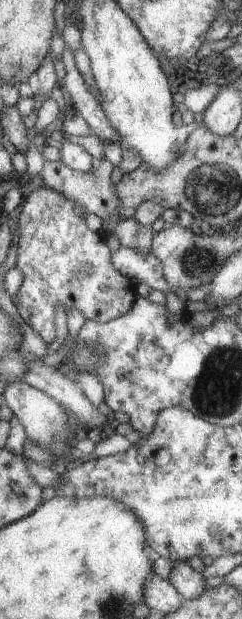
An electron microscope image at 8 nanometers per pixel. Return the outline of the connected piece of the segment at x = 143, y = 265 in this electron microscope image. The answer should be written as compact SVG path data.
M120 247L111 254L111 261L116 270L127 276L136 286L145 282L152 290L161 290L168 294L170 290L187 301L185 289L172 289L163 275L162 263L150 253L141 253L130 247Z

